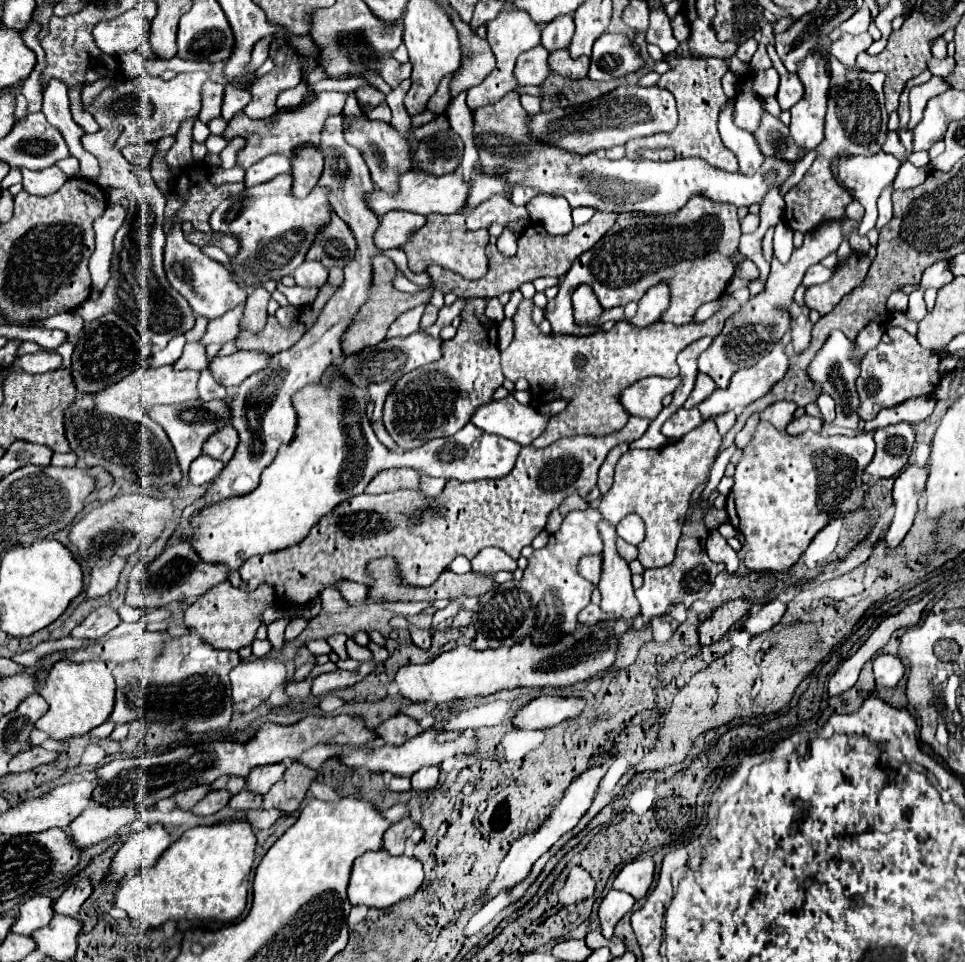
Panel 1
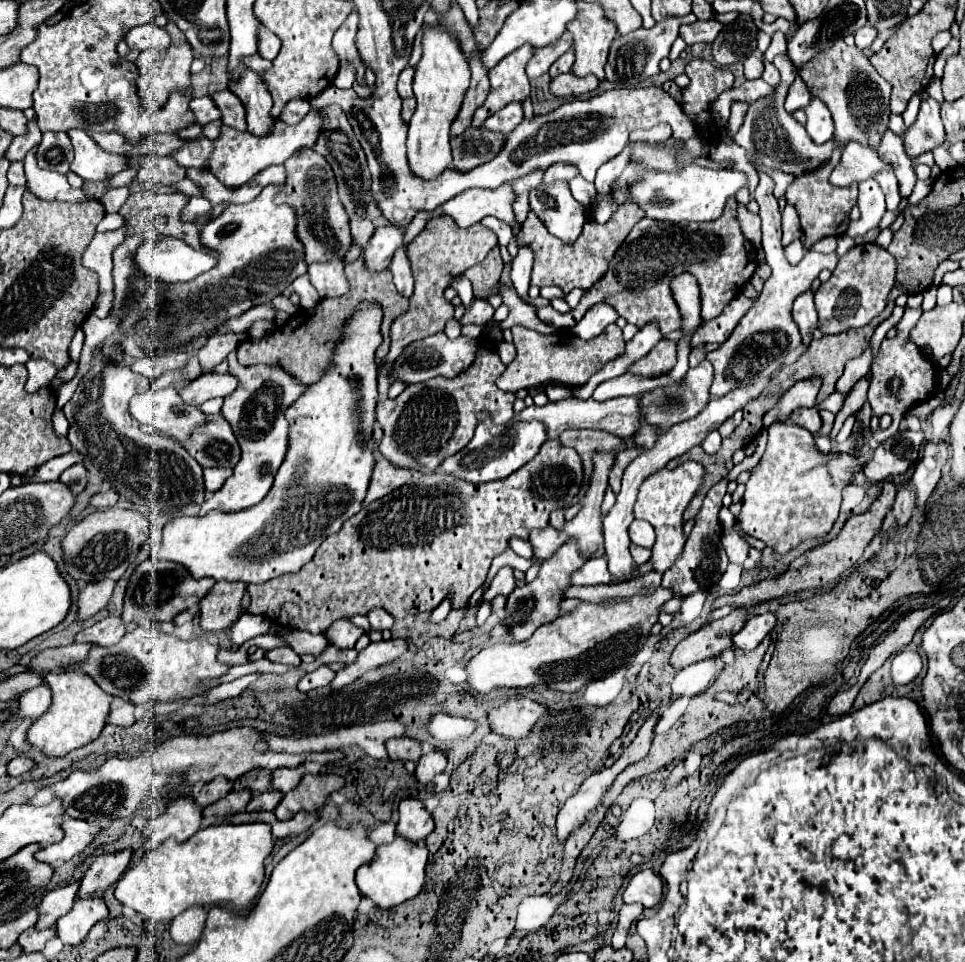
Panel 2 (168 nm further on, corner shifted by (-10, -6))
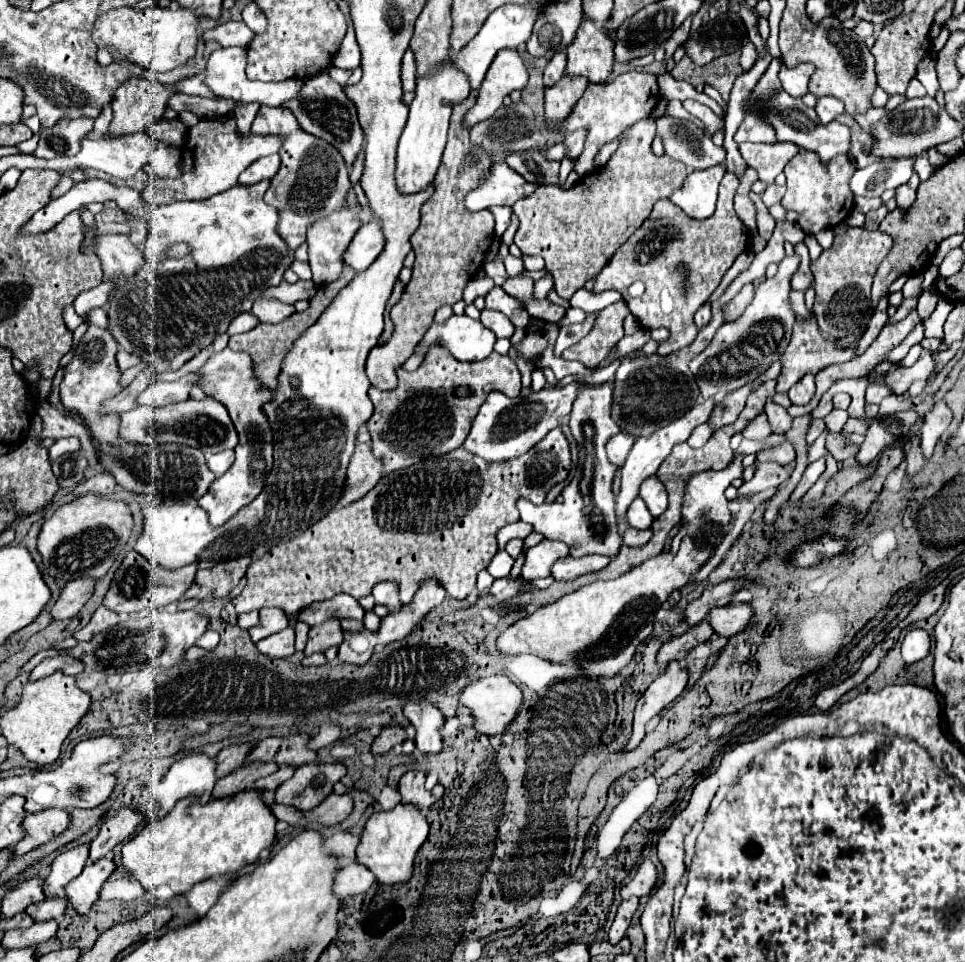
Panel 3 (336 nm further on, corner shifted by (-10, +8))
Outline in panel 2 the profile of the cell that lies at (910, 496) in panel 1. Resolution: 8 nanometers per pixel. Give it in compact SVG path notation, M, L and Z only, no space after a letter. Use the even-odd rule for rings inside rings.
M942 441L926 443L924 455L912 475L912 483L916 487L916 511L924 513L924 505L930 493L934 491L936 483L940 481L942 467L946 465L946 461L948 461L948 449Z

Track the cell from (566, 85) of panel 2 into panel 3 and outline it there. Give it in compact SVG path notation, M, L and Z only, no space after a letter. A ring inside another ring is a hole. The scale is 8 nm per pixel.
M562 77L558 85L546 89L546 101L544 101L544 117L548 121L562 123L586 91L588 81L584 77L570 81L570 77Z

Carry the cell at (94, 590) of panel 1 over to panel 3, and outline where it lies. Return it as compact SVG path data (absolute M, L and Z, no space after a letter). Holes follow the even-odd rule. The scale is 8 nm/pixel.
M74 579L70 581L62 591L60 597L56 599L54 607L50 609L52 619L70 619L74 617L82 605L90 599L94 589L94 581L90 579Z

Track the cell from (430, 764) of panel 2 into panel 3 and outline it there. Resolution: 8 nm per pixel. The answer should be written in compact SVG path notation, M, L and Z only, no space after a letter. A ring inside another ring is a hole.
M418 701L404 705L404 715L416 727L416 747L422 753L440 753L442 735L438 729L444 725L444 715L430 701Z

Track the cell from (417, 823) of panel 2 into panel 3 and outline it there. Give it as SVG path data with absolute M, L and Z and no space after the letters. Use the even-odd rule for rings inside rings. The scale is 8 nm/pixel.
M422 771L404 773L398 783L402 803L412 803L412 805L418 805L422 811L426 811L432 803L436 803L444 795L442 785L434 785L434 789L428 791L424 787L424 781L426 781L426 773L422 773Z

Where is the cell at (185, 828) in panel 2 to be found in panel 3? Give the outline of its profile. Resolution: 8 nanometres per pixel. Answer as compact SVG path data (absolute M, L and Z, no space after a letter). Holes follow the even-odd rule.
M204 753L188 755L178 759L162 783L156 789L156 799L162 813L168 813L176 801L184 799L190 793L200 797L200 803L208 803L212 789L216 785L216 761Z

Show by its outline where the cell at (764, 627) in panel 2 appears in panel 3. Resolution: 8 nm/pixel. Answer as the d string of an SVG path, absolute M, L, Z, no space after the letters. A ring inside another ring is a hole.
M728 603L724 607L710 609L706 621L712 625L716 635L732 637L750 623L750 617L752 617L752 609L748 603Z

